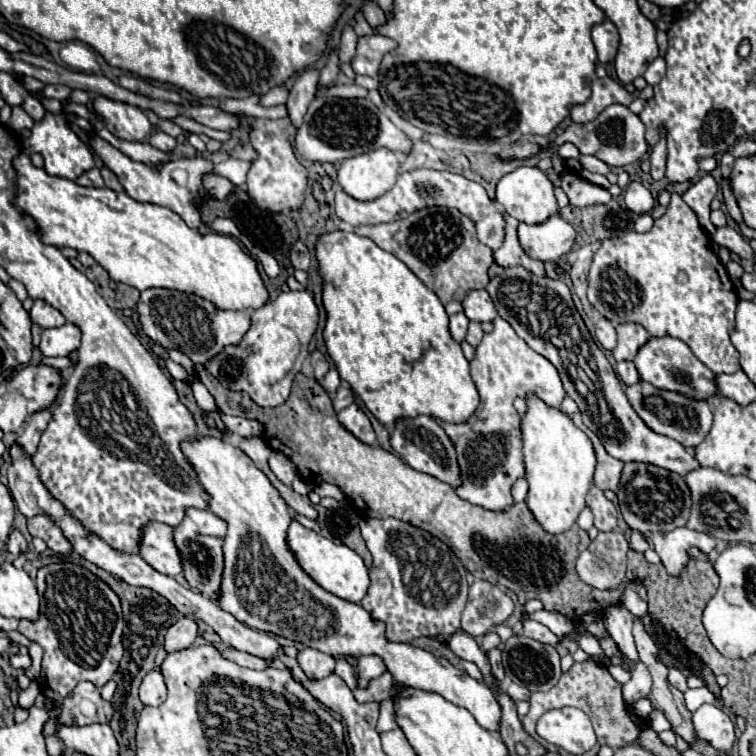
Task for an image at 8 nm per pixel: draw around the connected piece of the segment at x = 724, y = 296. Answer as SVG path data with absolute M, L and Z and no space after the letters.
M675 192L671 196L671 204L665 216L655 220L649 232L639 234L635 230L621 230L616 236L601 242L601 248L597 250L591 264L587 298L591 306L601 312L613 326L637 322L645 330L649 330L651 336L671 336L683 340L693 350L693 354L715 374L735 374L741 370L739 352L729 340L735 328L737 308L733 282L729 280L729 274L717 254L711 250L711 240L697 222L697 216Z

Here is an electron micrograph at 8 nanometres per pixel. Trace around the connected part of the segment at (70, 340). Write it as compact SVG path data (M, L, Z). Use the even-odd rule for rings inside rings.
M65 322L59 328L45 328L41 336L53 349L53 356L67 356L69 350L75 350L81 344L81 330L71 322Z

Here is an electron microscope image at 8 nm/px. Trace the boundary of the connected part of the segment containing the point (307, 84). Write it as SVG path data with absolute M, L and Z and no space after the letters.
M305 70L297 76L297 80L289 92L285 106L289 110L289 120L295 128L299 128L303 124L303 116L305 116L311 100L315 98L317 82L319 82L319 72L317 70Z

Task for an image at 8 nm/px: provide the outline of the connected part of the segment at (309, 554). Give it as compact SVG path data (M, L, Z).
M291 518L291 524L287 528L287 546L293 552L297 564L327 592L331 592L343 600L349 600L349 602L359 602L367 594L367 588L369 588L367 568L365 568L361 556L357 552L353 552L349 546L327 540L325 536L301 526L295 518Z

